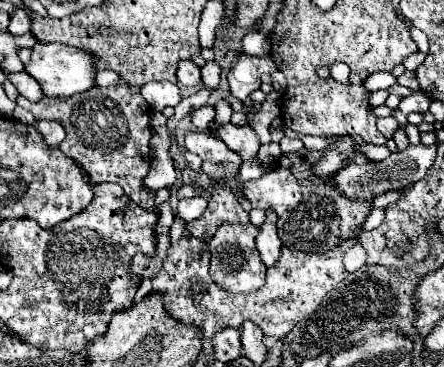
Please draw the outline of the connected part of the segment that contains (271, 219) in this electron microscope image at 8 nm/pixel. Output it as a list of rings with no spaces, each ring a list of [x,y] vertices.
[[[266,209],[266,219],[260,225],[260,231],[256,237],[256,247],[260,251],[260,257],[268,267],[276,263],[280,255],[280,247],[282,247],[282,241],[276,233],[276,219],[278,219],[276,213],[272,209]]]

